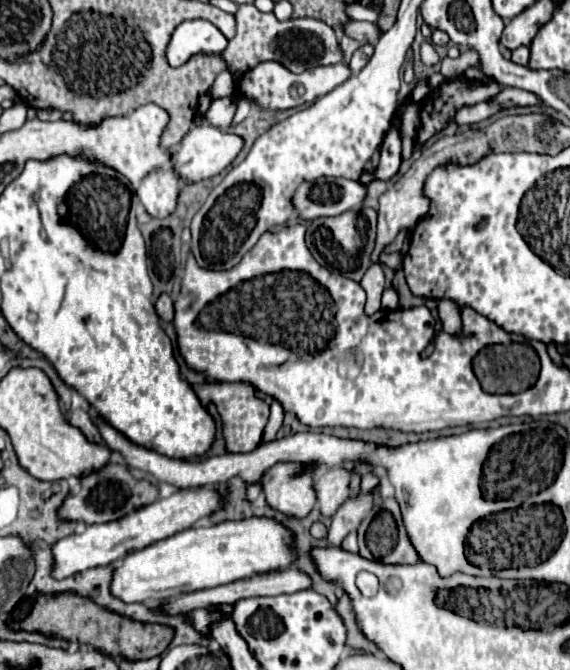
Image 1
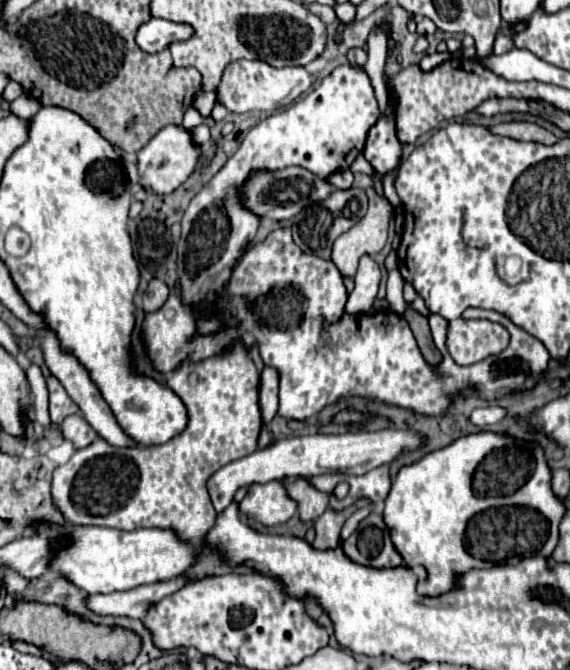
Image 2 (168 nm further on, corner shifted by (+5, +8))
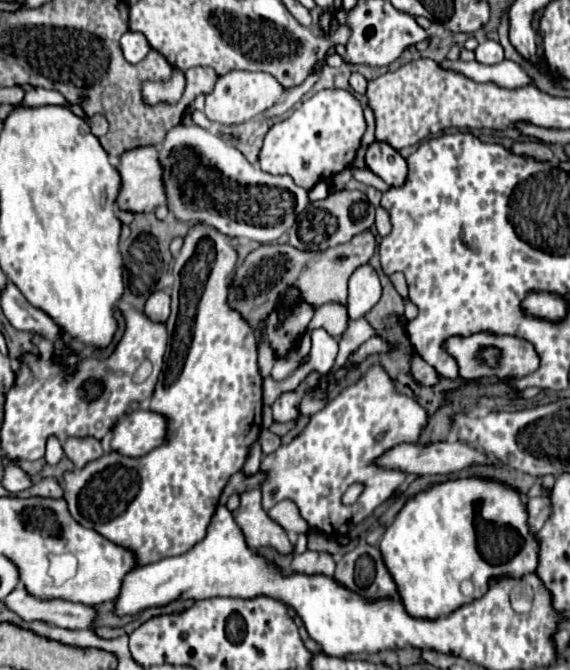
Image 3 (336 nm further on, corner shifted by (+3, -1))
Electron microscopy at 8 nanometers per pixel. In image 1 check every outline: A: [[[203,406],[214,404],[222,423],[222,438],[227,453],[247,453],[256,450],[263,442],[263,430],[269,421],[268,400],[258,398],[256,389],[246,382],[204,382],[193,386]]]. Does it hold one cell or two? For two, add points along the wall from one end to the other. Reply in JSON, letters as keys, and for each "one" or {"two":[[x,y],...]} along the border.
{"A":"one"}

